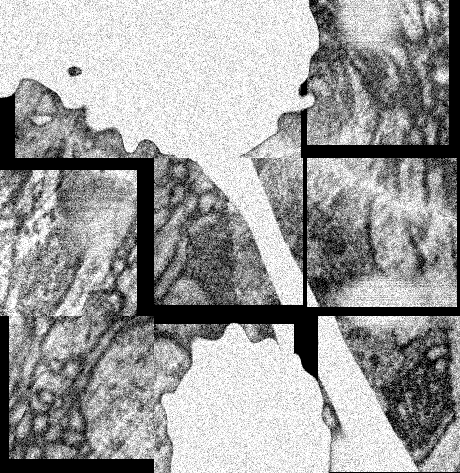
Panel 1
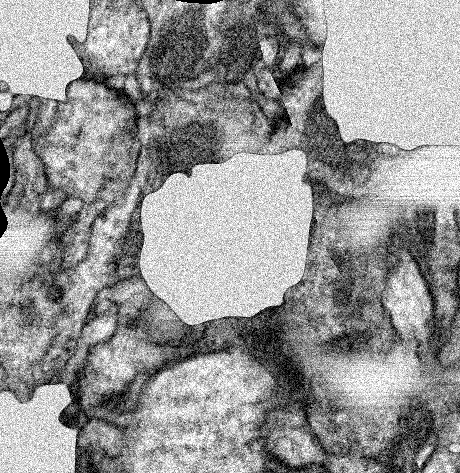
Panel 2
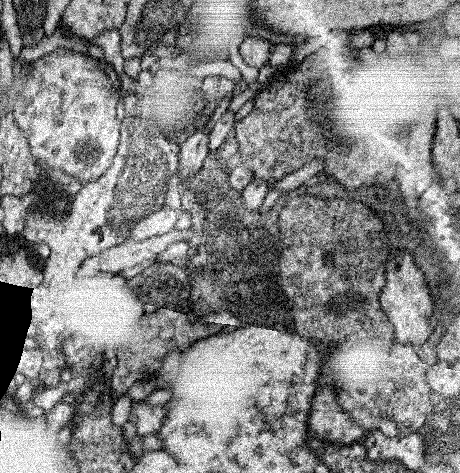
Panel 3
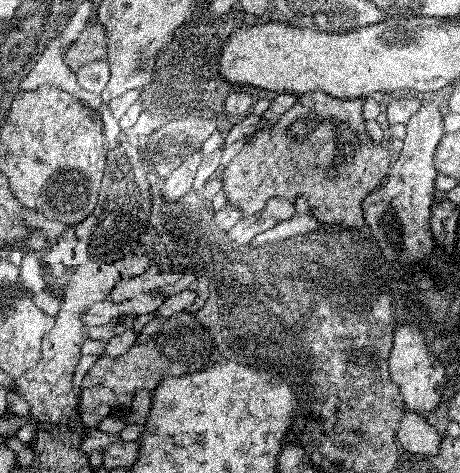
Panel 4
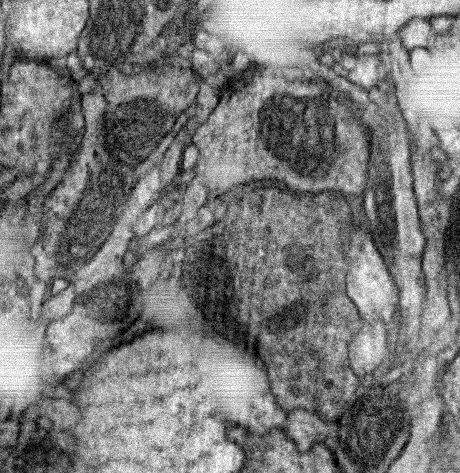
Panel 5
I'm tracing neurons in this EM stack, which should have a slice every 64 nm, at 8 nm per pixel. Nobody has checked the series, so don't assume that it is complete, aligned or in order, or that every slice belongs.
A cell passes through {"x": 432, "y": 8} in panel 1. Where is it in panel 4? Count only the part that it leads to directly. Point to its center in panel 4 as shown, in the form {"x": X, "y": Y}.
{"x": 452, "y": 123}

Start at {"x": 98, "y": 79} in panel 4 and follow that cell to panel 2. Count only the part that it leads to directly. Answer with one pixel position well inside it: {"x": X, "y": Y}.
{"x": 132, "y": 90}

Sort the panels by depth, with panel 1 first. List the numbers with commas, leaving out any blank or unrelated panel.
1, 5, 2, 3, 4

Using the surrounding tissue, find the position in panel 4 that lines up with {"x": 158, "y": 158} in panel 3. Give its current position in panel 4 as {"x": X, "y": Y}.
{"x": 137, "y": 200}

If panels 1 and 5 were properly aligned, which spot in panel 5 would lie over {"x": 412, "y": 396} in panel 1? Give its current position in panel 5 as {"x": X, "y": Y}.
{"x": 363, "y": 421}

